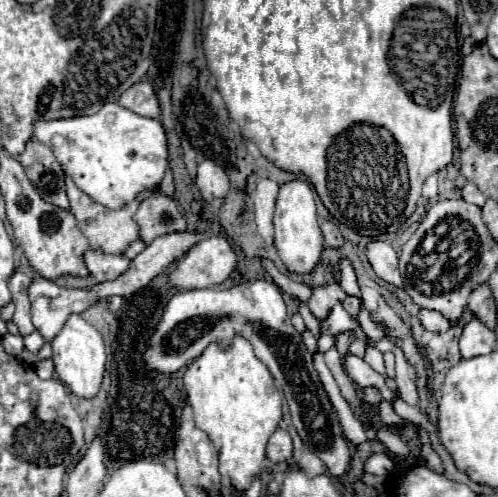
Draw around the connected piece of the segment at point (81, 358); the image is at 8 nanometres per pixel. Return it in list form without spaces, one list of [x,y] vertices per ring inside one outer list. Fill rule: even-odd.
[[[71,314],[65,322],[63,330],[53,338],[53,364],[59,374],[59,380],[71,388],[71,392],[79,398],[95,398],[105,374],[105,342],[103,336],[87,324],[79,314]]]

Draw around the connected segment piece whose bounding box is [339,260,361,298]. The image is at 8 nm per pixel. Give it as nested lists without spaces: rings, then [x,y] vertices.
[[[343,260],[341,264],[339,264],[339,270],[341,270],[341,288],[349,294],[349,296],[361,296],[361,292],[359,292],[359,286],[357,286],[357,276],[355,276],[355,270],[353,270],[353,266],[347,262],[347,260]]]

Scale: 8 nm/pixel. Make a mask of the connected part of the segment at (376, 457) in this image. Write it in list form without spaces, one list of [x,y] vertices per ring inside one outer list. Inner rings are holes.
[[[373,454],[365,462],[365,472],[377,474],[377,476],[389,476],[393,472],[393,462],[387,454]]]

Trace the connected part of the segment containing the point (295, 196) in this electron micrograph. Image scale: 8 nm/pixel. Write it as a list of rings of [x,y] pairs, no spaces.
[[[293,180],[279,188],[273,224],[275,224],[275,248],[285,268],[293,274],[311,274],[319,264],[323,252],[323,234],[317,222],[313,190],[307,182]]]

